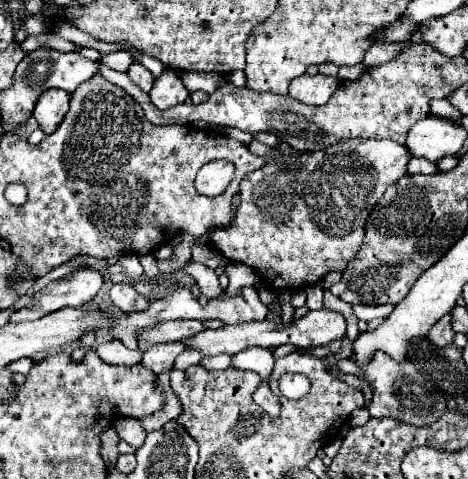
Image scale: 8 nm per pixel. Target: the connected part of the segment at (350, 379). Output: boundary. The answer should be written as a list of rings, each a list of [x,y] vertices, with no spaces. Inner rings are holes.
[[[339,370],[339,379],[343,380],[343,382],[348,384],[349,386],[352,386],[355,388],[360,388],[363,391],[364,398],[365,398],[365,404],[363,407],[368,408],[368,406],[372,400],[372,390],[371,390],[369,384],[361,378],[354,377],[351,374],[344,374],[340,370]]]

